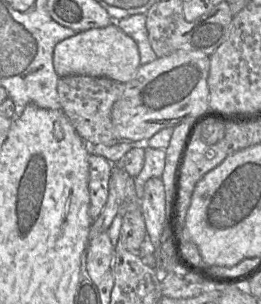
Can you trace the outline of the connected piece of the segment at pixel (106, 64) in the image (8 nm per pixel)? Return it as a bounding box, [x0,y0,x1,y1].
[53,22,140,83]

